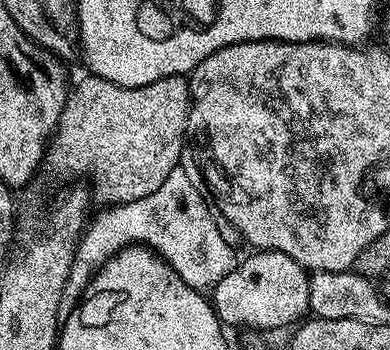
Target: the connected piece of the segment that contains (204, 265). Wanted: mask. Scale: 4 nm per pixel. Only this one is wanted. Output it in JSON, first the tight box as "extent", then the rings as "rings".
{"extent":[58,166,239,325],"rings":[[[181,166],[173,168],[167,182],[163,182],[159,190],[147,194],[147,198],[102,207],[102,212],[98,216],[96,213],[88,221],[81,239],[77,241],[71,274],[67,274],[67,286],[63,288],[63,299],[59,302],[58,325],[65,324],[67,318],[71,318],[89,288],[89,283],[93,281],[93,275],[114,254],[131,244],[152,248],[177,271],[187,286],[202,294],[223,282],[223,278],[227,278],[227,274],[231,274],[231,270],[237,267],[239,256],[233,253],[232,246],[225,241],[221,233],[222,225],[206,193],[197,189],[196,182],[183,169]]]}

